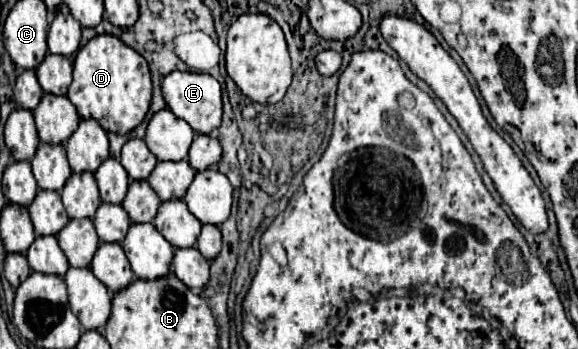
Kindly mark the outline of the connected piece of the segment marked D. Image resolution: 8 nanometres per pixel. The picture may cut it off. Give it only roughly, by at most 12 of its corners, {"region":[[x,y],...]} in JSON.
{"region":[[101,33],[75,57],[67,97],[81,119],[129,133],[147,115],[151,71]]}

